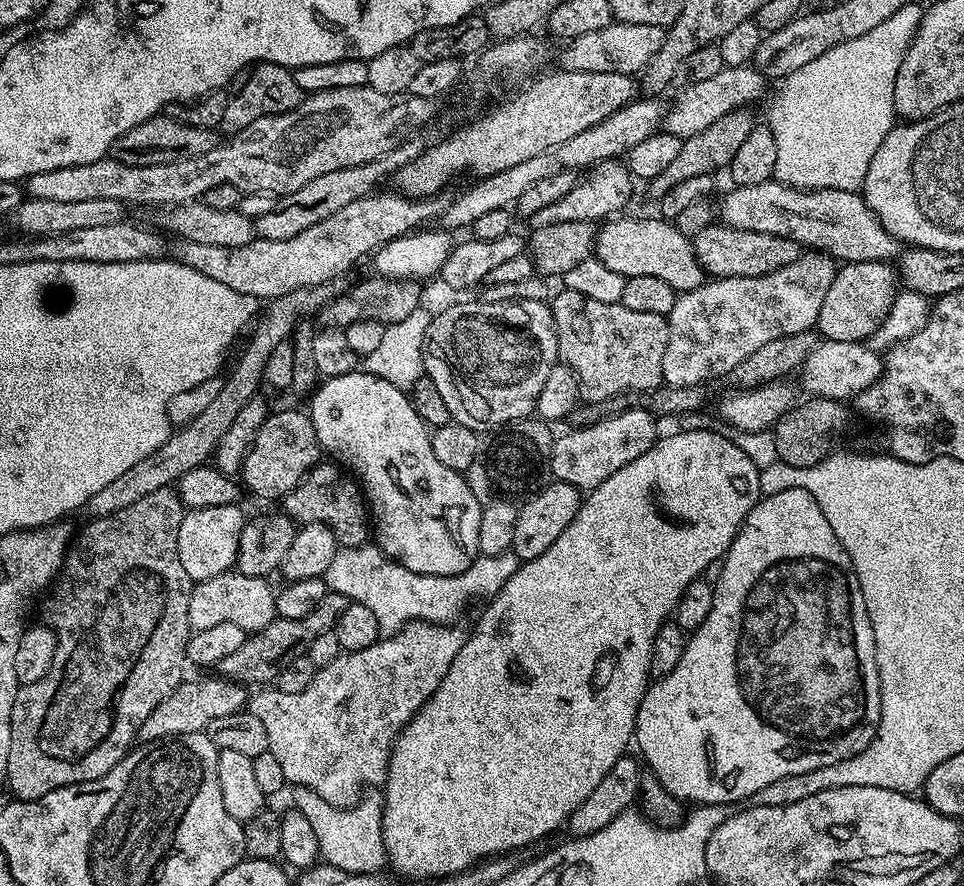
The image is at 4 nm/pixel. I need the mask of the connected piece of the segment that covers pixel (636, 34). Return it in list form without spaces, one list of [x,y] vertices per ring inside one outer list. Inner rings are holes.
[[[614,22],[602,30],[593,30],[591,34],[582,34],[567,41],[564,48],[563,71],[585,72],[586,74],[626,74],[635,77],[643,72],[646,62],[662,50],[665,29],[662,26],[642,26],[638,22],[622,24]]]

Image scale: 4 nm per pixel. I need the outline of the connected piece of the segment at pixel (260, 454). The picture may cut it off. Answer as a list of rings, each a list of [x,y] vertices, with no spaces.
[[[273,411],[266,418],[262,430],[258,430],[258,438],[254,438],[246,454],[242,484],[247,491],[249,488],[254,495],[261,496],[264,500],[279,501],[294,491],[304,479],[304,475],[321,463],[321,460],[322,449],[318,442],[318,434],[314,434],[311,415],[307,411]]]

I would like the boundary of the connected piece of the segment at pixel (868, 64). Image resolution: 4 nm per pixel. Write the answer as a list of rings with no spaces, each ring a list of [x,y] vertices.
[[[916,2],[902,6],[874,30],[841,42],[783,78],[766,120],[778,146],[775,179],[792,188],[863,189],[870,160],[897,123],[894,82],[924,13]]]

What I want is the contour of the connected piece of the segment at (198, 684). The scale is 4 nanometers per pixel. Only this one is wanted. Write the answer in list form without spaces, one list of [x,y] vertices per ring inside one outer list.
[[[219,674],[201,676],[204,676],[201,680],[185,679],[184,683],[178,685],[169,696],[162,698],[162,702],[158,702],[150,718],[146,718],[146,722],[140,728],[141,741],[202,732],[207,729],[210,722],[214,722],[214,718],[245,711],[250,699],[249,689],[245,685],[239,684],[237,680],[228,680]]]

